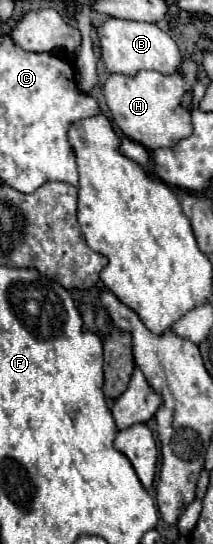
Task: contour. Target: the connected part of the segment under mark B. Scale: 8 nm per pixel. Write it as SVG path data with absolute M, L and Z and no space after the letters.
M108 20L96 28L102 46L102 58L108 72L134 76L140 70L156 70L160 74L182 72L182 54L170 34L164 34L156 24L132 22L132 20Z

